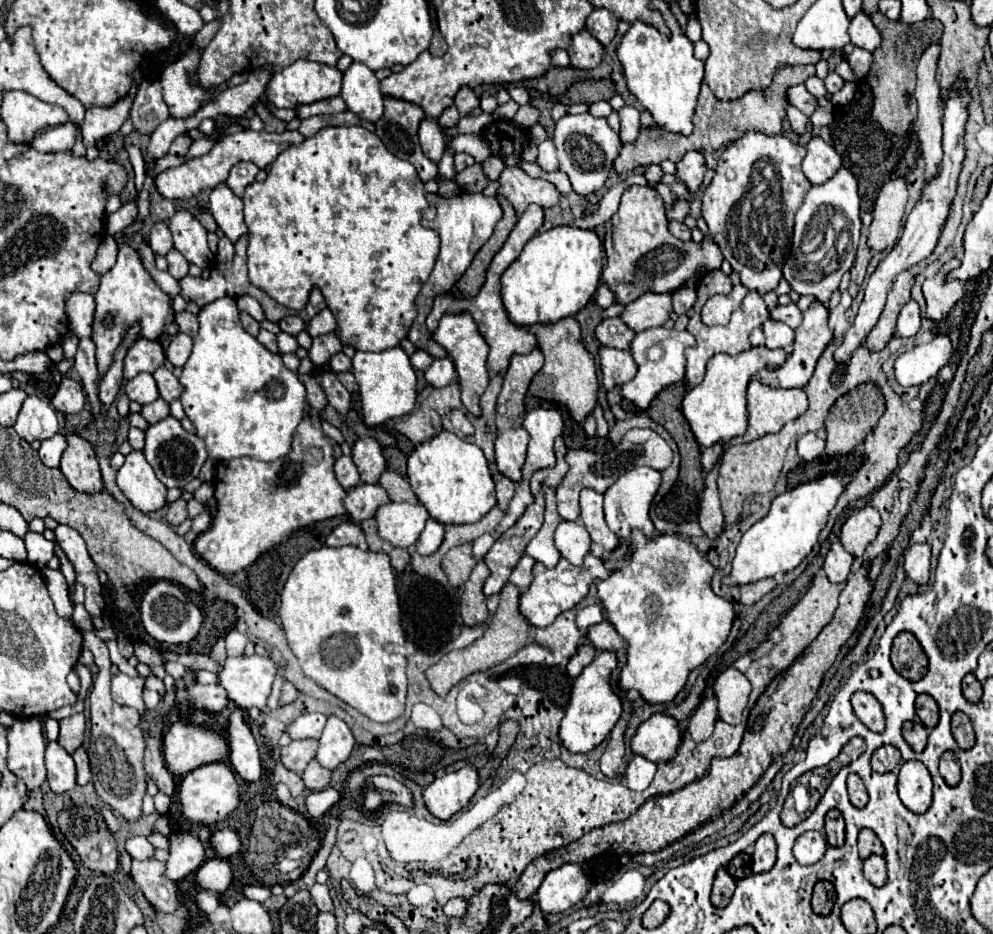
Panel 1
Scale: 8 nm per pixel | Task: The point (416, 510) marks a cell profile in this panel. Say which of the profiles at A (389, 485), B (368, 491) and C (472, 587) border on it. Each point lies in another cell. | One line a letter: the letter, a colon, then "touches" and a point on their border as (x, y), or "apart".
A: touches (404, 501)
B: touches (379, 506)
C: apart

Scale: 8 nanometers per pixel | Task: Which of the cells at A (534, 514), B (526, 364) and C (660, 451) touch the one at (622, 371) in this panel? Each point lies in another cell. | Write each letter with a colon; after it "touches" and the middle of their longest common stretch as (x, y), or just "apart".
A: apart
B: apart
C: apart

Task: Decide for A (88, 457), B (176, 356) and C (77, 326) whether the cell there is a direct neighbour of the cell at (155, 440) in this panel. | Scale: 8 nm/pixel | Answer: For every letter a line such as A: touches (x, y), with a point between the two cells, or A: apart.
A: apart
B: apart
C: apart

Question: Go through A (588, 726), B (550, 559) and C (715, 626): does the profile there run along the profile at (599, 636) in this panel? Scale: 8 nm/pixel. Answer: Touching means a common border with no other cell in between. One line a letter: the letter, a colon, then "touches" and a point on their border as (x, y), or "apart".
A: touches (609, 650)
B: apart
C: touches (620, 636)

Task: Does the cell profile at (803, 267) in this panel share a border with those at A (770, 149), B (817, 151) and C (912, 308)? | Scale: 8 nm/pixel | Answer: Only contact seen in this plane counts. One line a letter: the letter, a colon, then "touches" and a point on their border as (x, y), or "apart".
A: touches (792, 231)
B: touches (829, 178)
C: apart

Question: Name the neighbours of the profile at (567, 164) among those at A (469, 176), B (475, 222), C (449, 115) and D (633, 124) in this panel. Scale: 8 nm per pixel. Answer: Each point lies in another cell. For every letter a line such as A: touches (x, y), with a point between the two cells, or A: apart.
A: apart
B: apart
C: apart
D: touches (619, 139)

